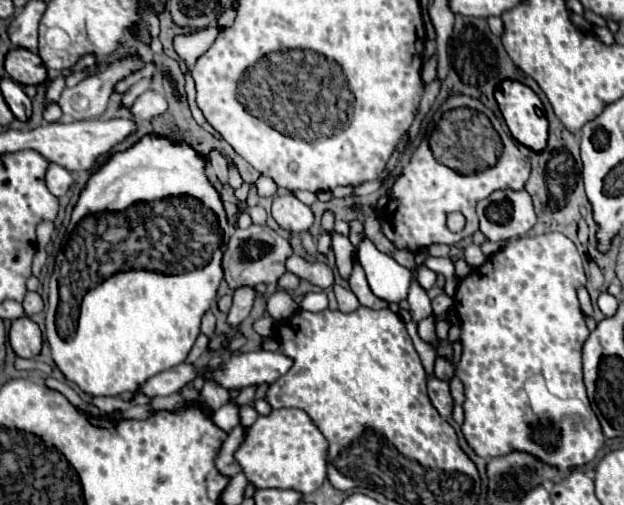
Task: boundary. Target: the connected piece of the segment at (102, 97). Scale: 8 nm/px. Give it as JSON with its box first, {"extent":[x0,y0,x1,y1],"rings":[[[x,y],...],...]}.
{"extent":[58,58,140,120],"rings":[[[126,58],[122,62],[112,64],[102,74],[78,82],[74,88],[66,88],[58,100],[62,112],[72,120],[90,120],[102,116],[106,112],[112,86],[120,78],[128,76],[132,70],[138,70],[140,66],[140,58]]]}

